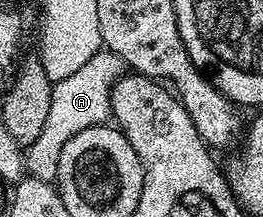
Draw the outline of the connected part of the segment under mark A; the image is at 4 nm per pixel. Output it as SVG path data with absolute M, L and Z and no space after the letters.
M102 49L97 52L95 57L91 57L91 61L87 61L87 65L81 66L76 73L71 73L71 77L63 77L63 81L53 84L51 110L47 112L47 121L43 124L43 133L39 133L39 137L35 137L35 141L31 141L31 145L24 148L23 151L24 170L27 172L28 178L56 184L59 173L59 153L63 153L63 145L67 145L67 141L71 141L71 137L75 137L75 133L83 133L83 129L100 127L110 122L113 113L111 93L113 87L121 79L121 76L126 74L126 71L124 61L114 51Z

